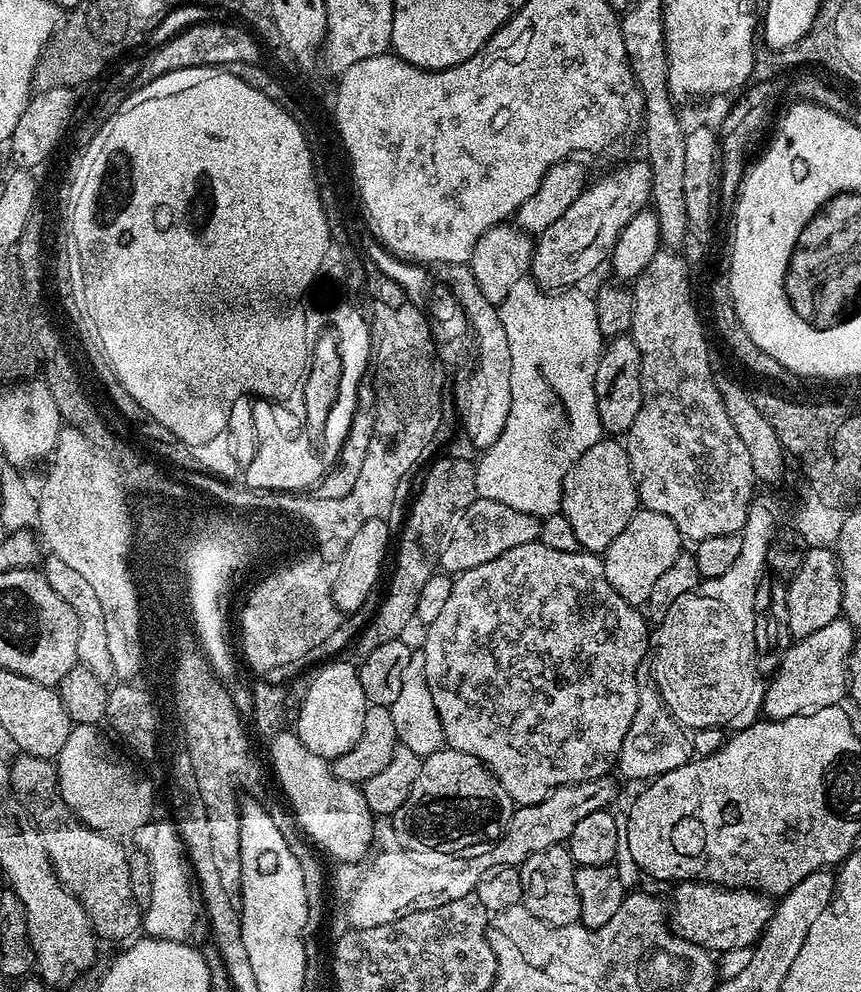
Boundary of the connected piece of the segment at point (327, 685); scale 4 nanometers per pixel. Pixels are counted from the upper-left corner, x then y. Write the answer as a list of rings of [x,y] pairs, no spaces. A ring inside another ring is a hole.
[[[344,658],[333,659],[315,669],[316,677],[309,682],[308,689],[304,692],[304,701],[300,704],[300,713],[297,714],[294,725],[302,746],[329,762],[346,754],[346,750],[350,750],[350,746],[354,746],[354,742],[362,738],[362,726],[366,722],[369,706],[366,694],[362,694],[357,665],[347,664],[340,659]]]

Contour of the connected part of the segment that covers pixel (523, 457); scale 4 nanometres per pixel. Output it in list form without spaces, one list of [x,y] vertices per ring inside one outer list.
[[[525,278],[514,282],[510,294],[498,306],[502,326],[506,326],[506,342],[510,342],[510,414],[506,414],[506,426],[502,434],[498,434],[498,442],[490,446],[481,456],[481,460],[475,461],[476,466],[476,494],[481,500],[493,500],[502,502],[502,506],[510,506],[513,510],[522,510],[526,514],[537,518],[543,518],[560,511],[560,499],[562,498],[562,486],[570,466],[590,450],[602,439],[602,429],[598,418],[598,406],[594,394],[594,374],[598,370],[600,353],[603,352],[606,338],[598,330],[598,314],[596,313],[596,301],[591,295],[580,290],[545,290],[531,278]]]

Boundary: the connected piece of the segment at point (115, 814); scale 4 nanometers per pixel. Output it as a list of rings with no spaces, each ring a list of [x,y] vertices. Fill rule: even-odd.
[[[77,724],[73,727],[66,746],[62,746],[55,761],[60,793],[66,806],[70,806],[72,813],[86,826],[109,834],[132,832],[142,827],[152,816],[152,784],[130,761],[120,757],[121,749],[116,749],[100,730],[95,724]]]

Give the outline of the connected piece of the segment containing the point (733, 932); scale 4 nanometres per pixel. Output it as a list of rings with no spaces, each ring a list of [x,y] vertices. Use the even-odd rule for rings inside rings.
[[[682,880],[673,888],[676,889],[672,892],[672,904],[670,900],[670,927],[672,931],[675,932],[676,935],[686,938],[698,946],[708,949],[708,951],[713,954],[719,954],[719,952],[736,952],[739,948],[744,948],[743,950],[751,949],[753,945],[755,945],[756,941],[764,935],[764,928],[772,918],[772,911],[774,909],[773,901],[759,892],[752,891],[750,888],[723,888],[721,884],[707,884],[704,880]]]

